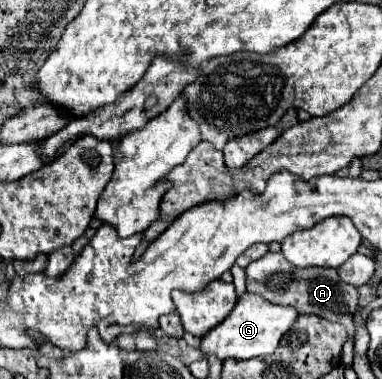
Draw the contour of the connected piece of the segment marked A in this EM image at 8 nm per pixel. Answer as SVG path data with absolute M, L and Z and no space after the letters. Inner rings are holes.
M266 252L246 268L246 290L256 292L268 302L294 306L300 314L316 314L330 322L344 324L352 336L352 316L358 308L358 290L340 280L334 268L298 268L290 264L282 252Z

